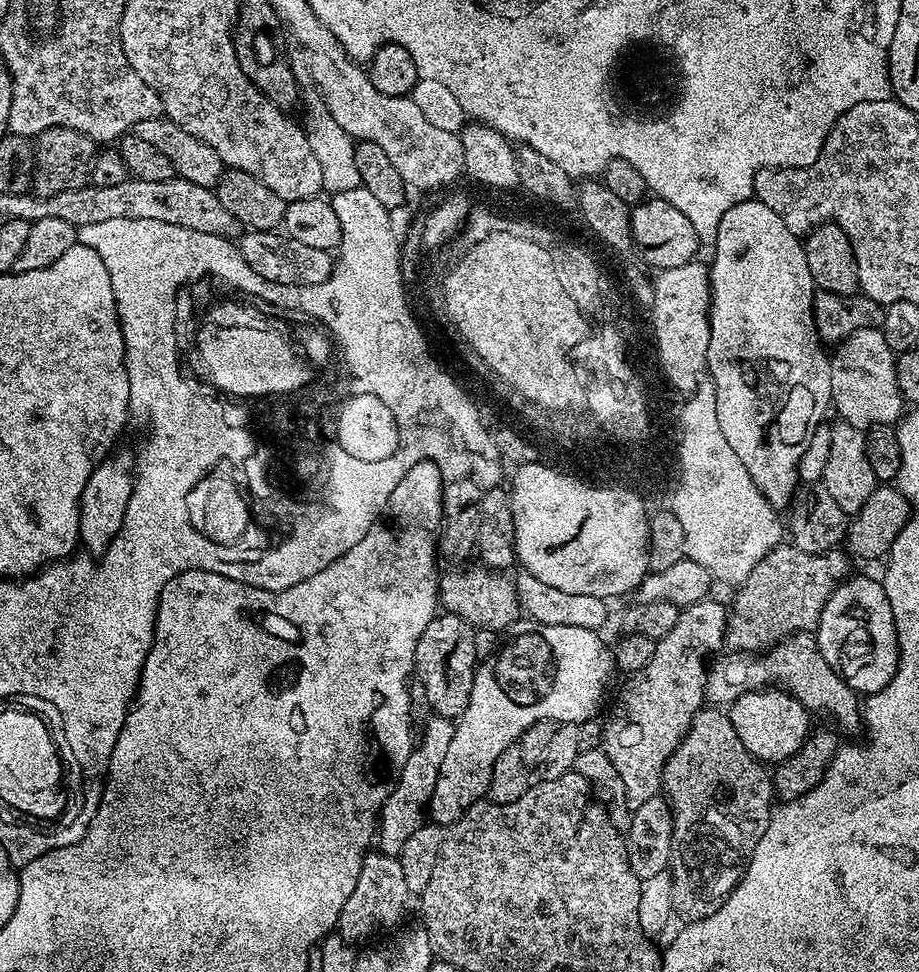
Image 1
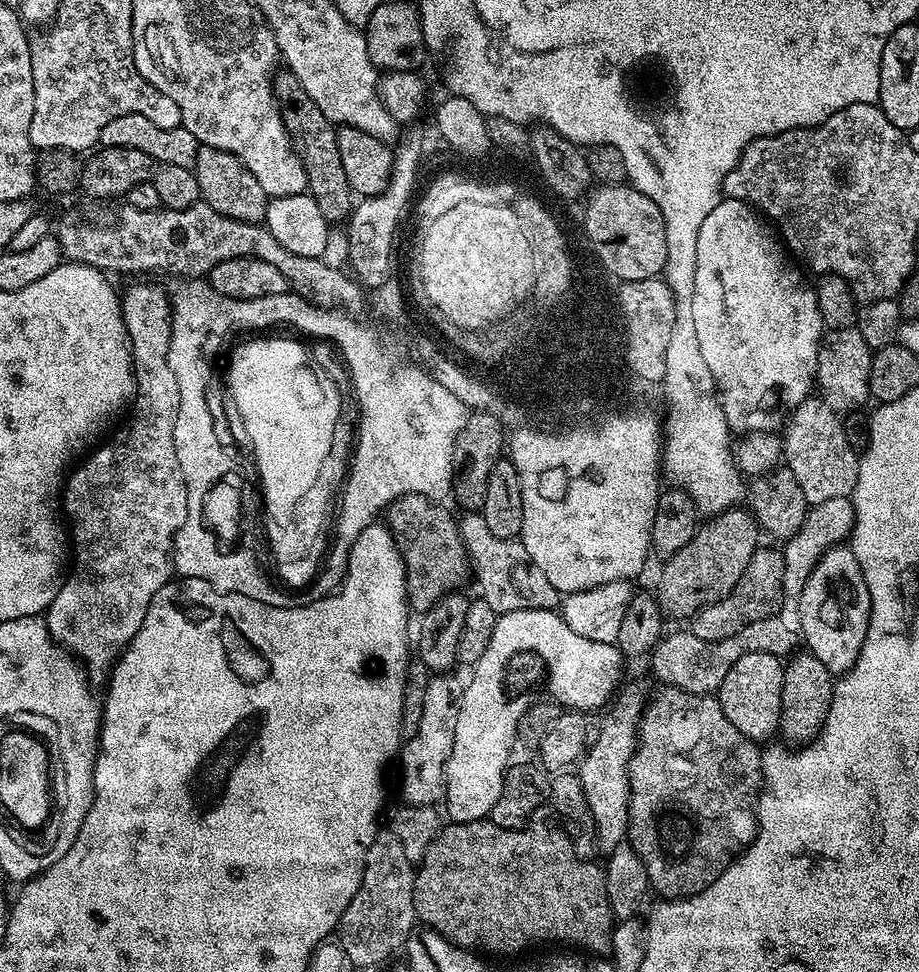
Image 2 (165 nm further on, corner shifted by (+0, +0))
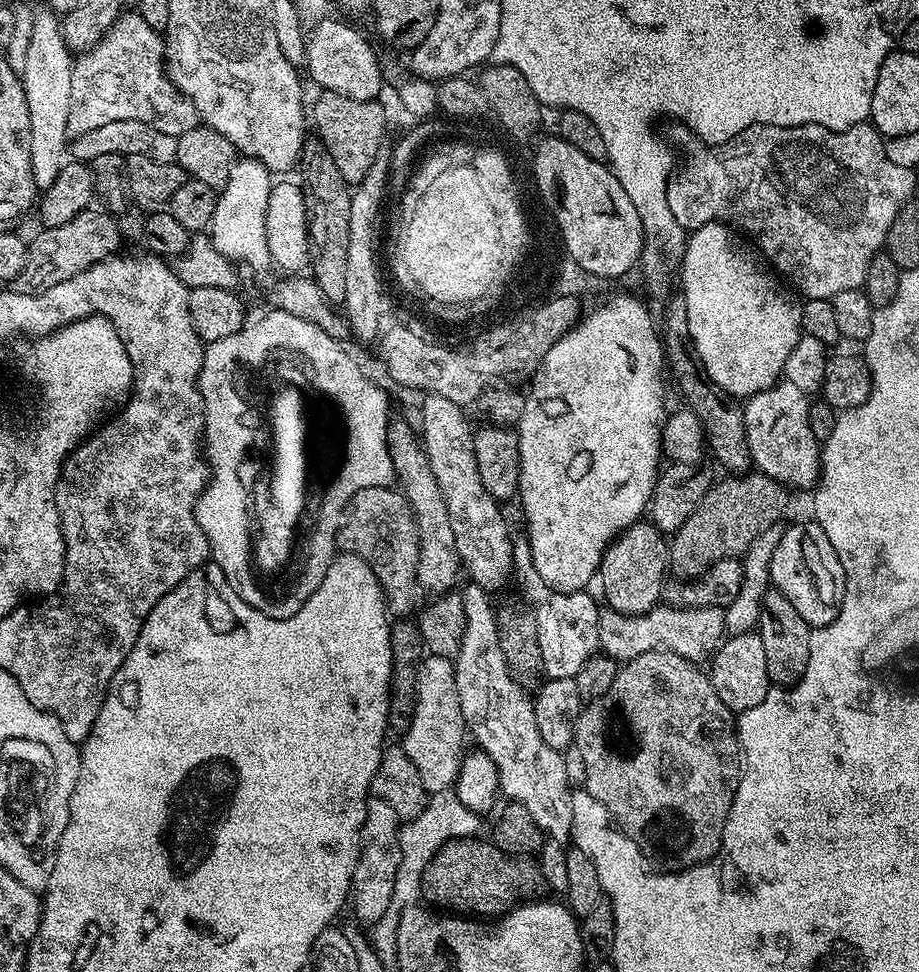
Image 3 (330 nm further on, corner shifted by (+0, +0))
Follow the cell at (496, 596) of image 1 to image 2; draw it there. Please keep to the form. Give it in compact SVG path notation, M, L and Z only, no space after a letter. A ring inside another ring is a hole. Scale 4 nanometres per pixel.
M411 492L400 496L395 502L389 504L386 509L386 527L392 531L392 537L396 540L398 550L402 554L404 573L406 574L406 594L408 606L413 613L423 614L431 610L444 596L451 596L464 584L464 579L469 579L470 565L468 554L464 551L464 543L460 537L460 526L457 517L451 516L444 509L445 505L439 500L433 500L431 496L423 496L417 492Z

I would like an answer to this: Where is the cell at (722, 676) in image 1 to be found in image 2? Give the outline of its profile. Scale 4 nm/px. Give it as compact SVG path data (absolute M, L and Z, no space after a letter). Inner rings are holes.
M775 614L762 621L752 621L744 629L738 630L733 637L724 641L703 641L691 630L676 632L673 636L665 635L650 653L652 672L664 686L680 688L684 692L699 696L719 693L726 674L730 674L730 666L738 662L742 654L765 652L784 658L797 651L797 629L793 625L792 629L781 616Z

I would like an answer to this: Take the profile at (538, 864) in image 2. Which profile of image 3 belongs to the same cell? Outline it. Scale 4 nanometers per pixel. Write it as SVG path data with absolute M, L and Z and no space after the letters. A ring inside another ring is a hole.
M476 839L448 840L432 855L431 862L420 875L420 896L428 899L429 905L440 910L471 914L476 918L499 917L513 906L519 905L522 898L531 897L528 895L536 888L538 868L535 863L532 865L528 861L531 859L517 858L496 847L491 839Z

